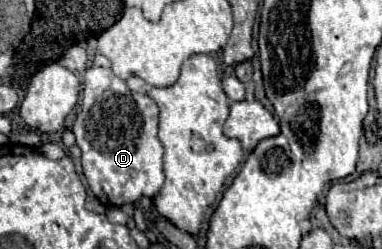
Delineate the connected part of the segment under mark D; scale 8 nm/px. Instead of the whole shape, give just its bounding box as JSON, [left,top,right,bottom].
[72,67,164,207]

